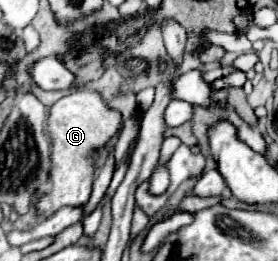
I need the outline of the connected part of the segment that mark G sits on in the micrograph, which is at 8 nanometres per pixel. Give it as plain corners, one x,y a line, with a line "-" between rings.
74,90
64,96
50,108
48,116
48,136
52,140
52,182
54,188
44,194
36,208
40,214
52,214
54,210
70,204
86,204
92,192
92,182
96,178
96,160
94,152
106,148
106,144
122,128
122,116
118,110
112,110
104,104
98,92
94,90

